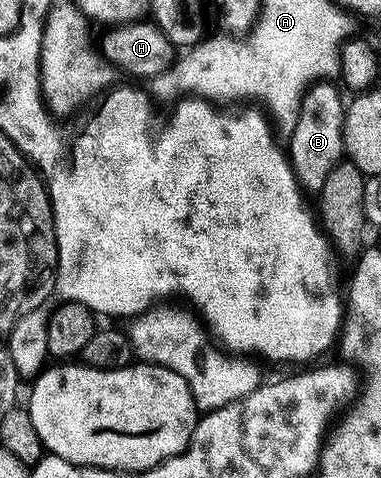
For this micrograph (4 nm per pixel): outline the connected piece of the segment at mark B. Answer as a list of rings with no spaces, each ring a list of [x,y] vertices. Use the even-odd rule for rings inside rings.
[[[317,82],[308,88],[303,96],[303,107],[295,129],[289,134],[291,152],[289,159],[295,172],[295,180],[300,189],[307,194],[317,194],[321,186],[325,186],[325,178],[329,178],[329,170],[344,159],[343,151],[343,113],[345,100],[339,97],[340,89],[334,88],[334,83]],[[339,91],[339,92],[338,92]]]

